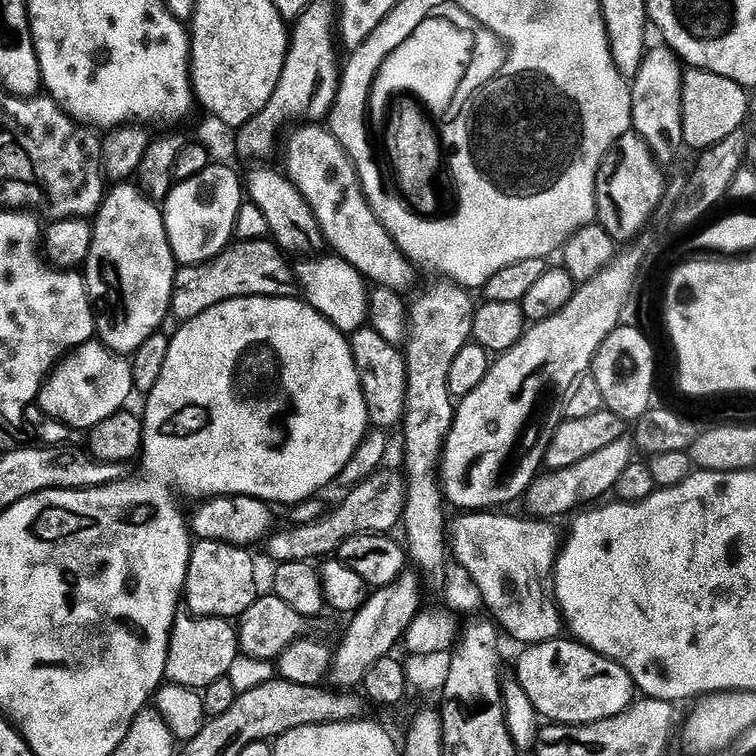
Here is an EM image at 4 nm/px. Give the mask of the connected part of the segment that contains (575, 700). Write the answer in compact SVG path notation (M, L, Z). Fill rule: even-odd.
M559 639L557 642L534 644L523 649L520 661L516 664L515 679L526 691L526 698L532 696L530 702L536 700L540 708L548 715L544 718L548 721L551 716L560 716L560 726L572 726L575 720L581 720L584 726L588 726L588 716L603 716L610 719L608 712L622 715L620 708L626 711L624 706L624 692L620 688L628 688L628 684L616 684L616 680L592 680L592 676L600 676L600 668L596 668L596 660L588 660L584 652L580 652L580 643L573 639Z

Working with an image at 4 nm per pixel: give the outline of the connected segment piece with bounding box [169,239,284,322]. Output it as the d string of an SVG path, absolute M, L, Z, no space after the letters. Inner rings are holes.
M267 239L237 241L209 263L181 267L176 273L172 291L169 308L171 317L175 317L178 322L188 321L213 305L242 296L244 289L241 282L252 279L258 268L261 268L260 272L264 276L282 275L284 264L279 257L281 258L279 249L273 241Z

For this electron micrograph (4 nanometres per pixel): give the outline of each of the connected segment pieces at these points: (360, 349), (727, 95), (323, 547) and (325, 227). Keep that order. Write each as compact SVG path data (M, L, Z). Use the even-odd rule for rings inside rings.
M365 326L351 337L352 357L360 375L360 385L366 398L369 421L377 429L391 430L404 419L404 395L408 389L406 356L399 347L382 338L370 326Z
M692 70L685 75L682 94L682 134L689 149L712 148L723 139L730 137L739 128L745 127L748 116L749 93L732 80L723 80L712 72Z
M380 472L359 482L348 492L342 504L324 518L273 533L264 544L267 554L276 564L310 562L312 558L336 554L344 542L352 541L357 536L388 534L392 528L397 529L403 519L406 490L403 485L388 482L383 474Z
M321 126L294 133L288 140L282 168L310 210L318 214L317 226L323 243L329 244L337 257L354 266L354 270L358 270L365 281L390 292L404 294L415 282L417 269L411 259L400 251L391 231L386 226L384 228L372 213L373 205L360 186L356 167L348 160L331 131Z

